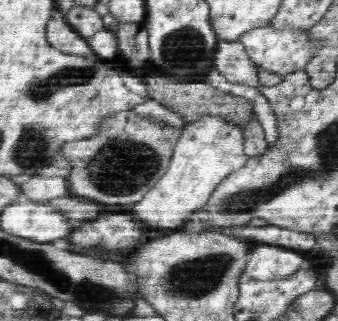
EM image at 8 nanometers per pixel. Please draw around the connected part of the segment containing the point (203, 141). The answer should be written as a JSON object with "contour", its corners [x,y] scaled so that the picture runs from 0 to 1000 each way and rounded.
{"contour":[[[607,355],[580,377],[553,380],[536,405],[491,539],[462,570],[462,583],[426,607],[420,626],[385,645],[385,664],[402,670],[402,682],[432,707],[515,707],[515,664],[598,651],[651,564],[728,514],[737,495],[722,470],[716,402],[636,355]]]}

